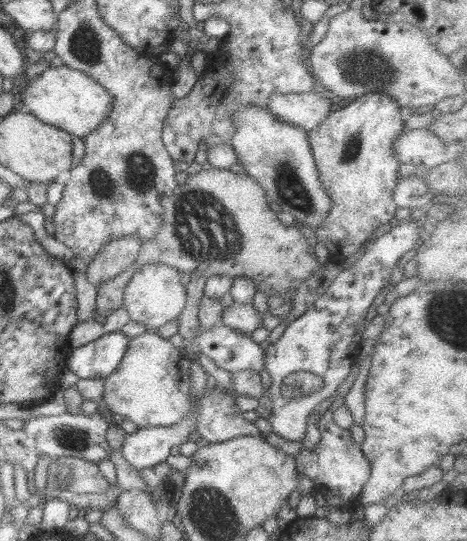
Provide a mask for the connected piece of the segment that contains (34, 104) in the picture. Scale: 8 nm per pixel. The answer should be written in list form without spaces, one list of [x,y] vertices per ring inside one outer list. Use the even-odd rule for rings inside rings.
[[[67,66],[48,67],[36,78],[19,88],[16,98],[26,109],[45,125],[55,126],[73,137],[82,139],[98,125],[101,125],[112,110],[113,97],[109,95],[93,78]]]

